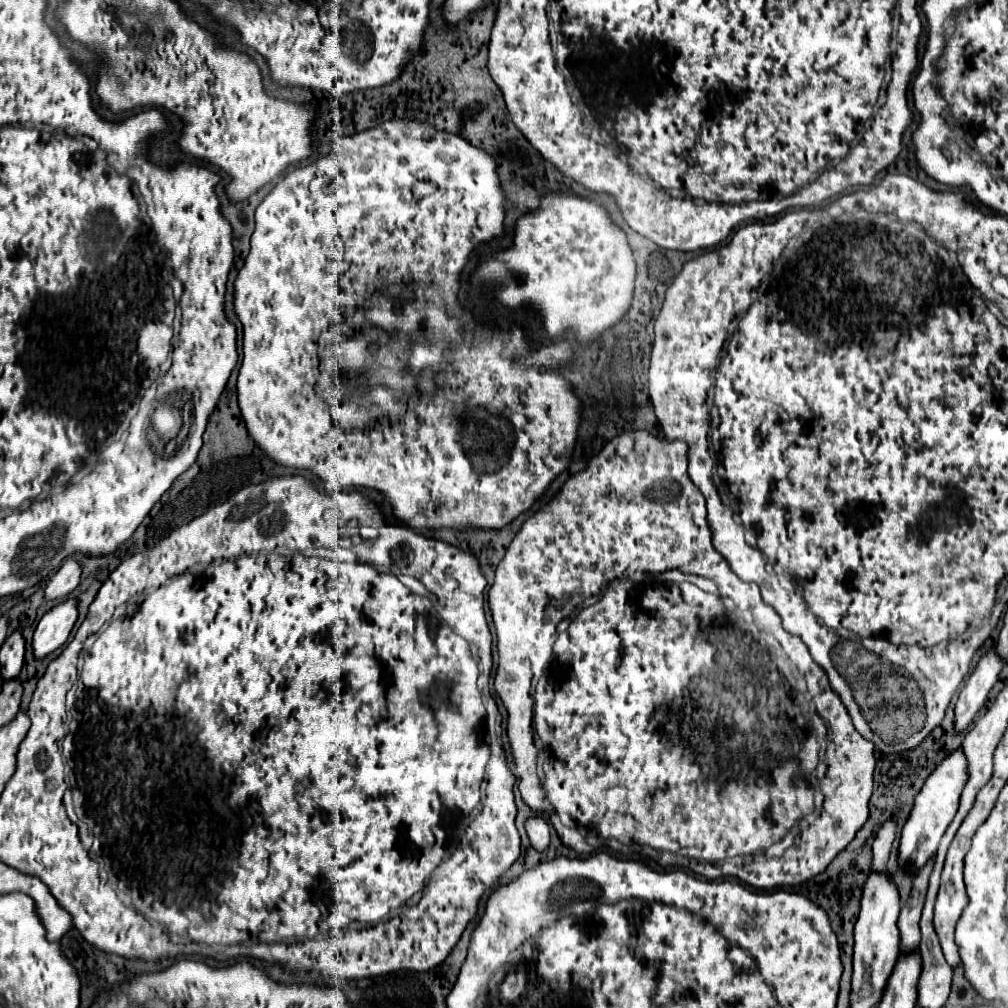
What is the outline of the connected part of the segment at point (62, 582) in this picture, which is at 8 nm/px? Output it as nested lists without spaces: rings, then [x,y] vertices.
[[[66,559],[58,573],[48,581],[44,589],[44,601],[62,601],[70,595],[80,581],[80,565],[74,559]]]

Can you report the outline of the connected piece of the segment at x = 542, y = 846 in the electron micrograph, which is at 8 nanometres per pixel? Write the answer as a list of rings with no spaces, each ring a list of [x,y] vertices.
[[[530,817],[526,821],[526,831],[528,831],[528,837],[530,837],[530,843],[536,851],[544,853],[550,845],[550,831],[548,831],[548,825],[542,817]]]

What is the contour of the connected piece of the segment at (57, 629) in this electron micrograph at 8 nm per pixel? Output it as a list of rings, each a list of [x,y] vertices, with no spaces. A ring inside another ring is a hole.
[[[76,599],[62,601],[54,605],[38,623],[34,637],[32,637],[32,651],[36,659],[44,659],[46,655],[54,653],[60,649],[74,627],[78,619],[78,609],[76,609]]]

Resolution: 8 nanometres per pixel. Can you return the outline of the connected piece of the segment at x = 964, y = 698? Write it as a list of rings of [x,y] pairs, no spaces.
[[[990,651],[980,657],[978,667],[968,677],[968,681],[956,701],[956,709],[954,709],[954,713],[956,713],[954,715],[954,731],[956,733],[960,733],[972,725],[976,713],[982,709],[982,705],[988,697],[988,691],[998,681],[1002,665],[1004,663],[996,655],[996,651]]]

